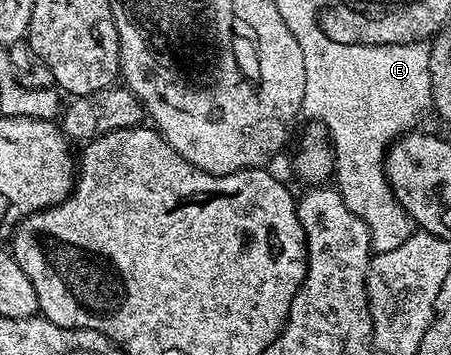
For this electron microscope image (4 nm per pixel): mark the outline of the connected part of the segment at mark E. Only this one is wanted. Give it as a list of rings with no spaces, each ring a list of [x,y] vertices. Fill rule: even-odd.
[[[322,30],[320,34],[298,34],[297,44],[301,44],[301,56],[305,56],[305,100],[302,113],[311,117],[310,121],[321,124],[335,152],[333,182],[345,200],[349,212],[356,214],[371,233],[371,248],[375,254],[393,252],[400,244],[405,244],[413,233],[413,223],[393,196],[383,161],[387,158],[387,148],[396,138],[414,131],[426,110],[432,109],[431,81],[429,80],[430,45],[426,41],[392,46],[354,46],[337,44],[329,40]]]

